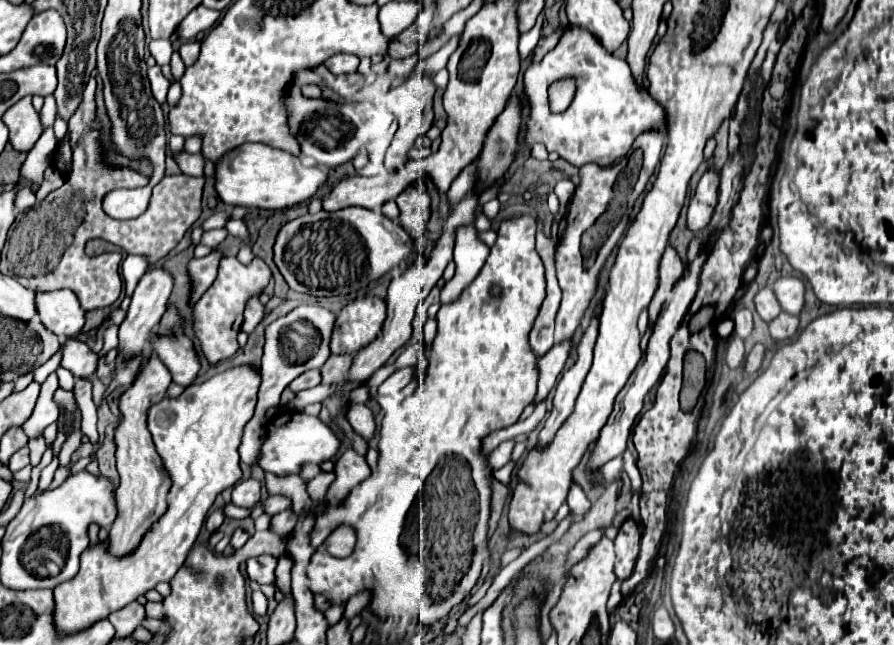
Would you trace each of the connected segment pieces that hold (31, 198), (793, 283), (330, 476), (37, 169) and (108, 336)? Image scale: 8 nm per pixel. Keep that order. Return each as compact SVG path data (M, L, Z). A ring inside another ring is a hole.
M30 186L24 188L24 190L20 190L20 194L18 194L18 198L16 198L16 212L24 210L24 208L30 208L34 202L36 202L36 196L34 196L34 192L30 190Z
M778 278L772 284L772 290L776 292L776 298L778 298L784 312L796 314L796 316L802 312L806 286L800 278Z
M320 472L316 478L312 478L312 480L308 482L308 486L306 486L308 496L310 496L314 502L324 500L326 490L328 490L328 486L330 486L332 482L334 482L334 472Z
M48 128L48 130L42 132L42 136L36 142L36 146L28 154L20 174L30 180L30 186L34 182L42 182L42 174L44 174L46 166L50 166L50 162L52 162L52 156L56 152L56 144L58 144L58 140L54 136L54 130Z
M111 325L108 327L110 328L106 328L104 332L104 346L98 353L99 359L103 358L110 349L116 349L118 346L118 326Z

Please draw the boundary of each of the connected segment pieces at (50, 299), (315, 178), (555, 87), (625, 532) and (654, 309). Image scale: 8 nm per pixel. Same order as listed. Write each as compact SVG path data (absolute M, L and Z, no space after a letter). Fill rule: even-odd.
M72 290L36 294L36 306L44 326L60 338L76 336L84 328L86 312Z
M244 144L230 150L220 164L216 164L216 190L222 202L232 206L286 210L308 202L316 196L320 186L328 180L328 172L318 166L302 166L300 158L266 144Z
M574 78L569 80L559 80L549 87L549 101L553 113L561 113L565 111L572 103L576 91L574 81Z
M626 520L622 528L618 530L618 536L614 540L616 546L616 562L614 572L620 582L632 576L632 570L636 566L638 554L640 554L640 530L634 520Z
M668 246L668 250L664 252L664 258L662 258L662 266L660 266L660 288L656 290L650 306L648 306L648 314L650 314L650 326L654 326L658 314L660 314L660 308L666 300L666 296L670 294L672 286L678 282L678 278L684 274L684 262L678 258L676 250L672 246Z

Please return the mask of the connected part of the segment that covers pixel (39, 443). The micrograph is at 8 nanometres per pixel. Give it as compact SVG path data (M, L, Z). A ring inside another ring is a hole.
M40 434L40 436L36 436L34 440L30 440L30 442L28 442L28 448L30 448L30 464L32 464L32 466L36 466L36 464L40 462L40 458L42 458L44 450L46 450L44 436Z

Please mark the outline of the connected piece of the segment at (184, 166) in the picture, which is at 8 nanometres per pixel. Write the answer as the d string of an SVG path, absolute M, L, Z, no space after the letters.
M182 152L180 156L174 156L180 170L188 176L204 176L204 156L202 154L188 154Z

